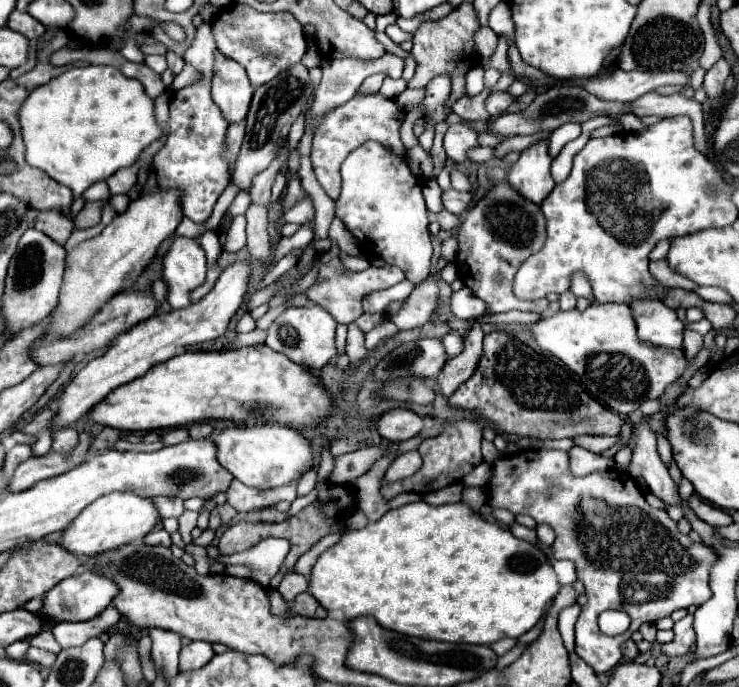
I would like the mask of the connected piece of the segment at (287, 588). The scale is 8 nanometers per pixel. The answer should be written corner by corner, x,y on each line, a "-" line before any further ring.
288,573
278,585
278,591
284,595
286,601
292,601
296,595
304,593
306,589
308,589
308,581
304,575
298,575
298,573

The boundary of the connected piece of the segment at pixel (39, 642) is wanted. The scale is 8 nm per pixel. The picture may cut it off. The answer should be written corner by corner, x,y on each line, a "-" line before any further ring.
48,629
40,631
38,635
34,635
34,637
30,639
30,645
40,647
40,649
46,649
46,651
52,651
52,653
60,653
60,645
56,643
54,635
52,635

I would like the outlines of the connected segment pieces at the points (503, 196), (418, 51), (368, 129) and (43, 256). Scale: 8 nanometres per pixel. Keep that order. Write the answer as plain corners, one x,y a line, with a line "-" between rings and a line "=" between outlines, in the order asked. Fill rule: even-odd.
506,181
496,183
482,201
478,201
468,213
458,233
458,253
454,265
458,269
458,279
488,305
488,313
504,311
534,311
544,313
548,309
548,299
520,301
512,293
512,279
518,267
538,249
542,249
546,239
546,221
538,205
518,197
=
464,1
448,17
444,17
440,21
426,21
424,25
420,25
412,39
414,41
412,55
418,63
418,67
416,67
416,75
412,77
412,81
408,85
410,87
426,87
430,79
450,73
450,77
452,77
450,105
452,105
462,95
466,73
474,65
478,65
478,53
476,53
476,43
474,43
474,35
478,29
480,29
480,23
478,23
476,11
470,1
=
380,93
356,95
354,99
350,99
348,103
344,103
342,107
334,109
332,113
328,113
324,117
318,131
314,133
310,159
314,165
316,179
322,185
322,189
328,193
328,197
332,197
332,199
338,197
338,193
340,193
340,165
348,157
348,153
354,151
356,147
360,147
364,141
370,141
370,139
378,141
378,143
390,147
396,155
402,155
406,151
400,141
400,135
398,135
402,119
404,119
404,113
396,107
396,103
392,99
382,97
=
30,227
20,237
18,249
8,265
4,311
2,311
2,317
6,317
4,329
14,333
22,327
30,327
56,309
58,295
64,283
64,259
66,259
64,247
46,237
44,233
38,233
38,229

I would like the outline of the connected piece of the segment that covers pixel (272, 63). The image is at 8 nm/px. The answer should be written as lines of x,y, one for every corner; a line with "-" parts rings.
232,3
216,15
212,21
212,33
218,51
240,63
254,87
272,81
276,75
296,65
306,53
304,29
292,13
258,13
250,5

